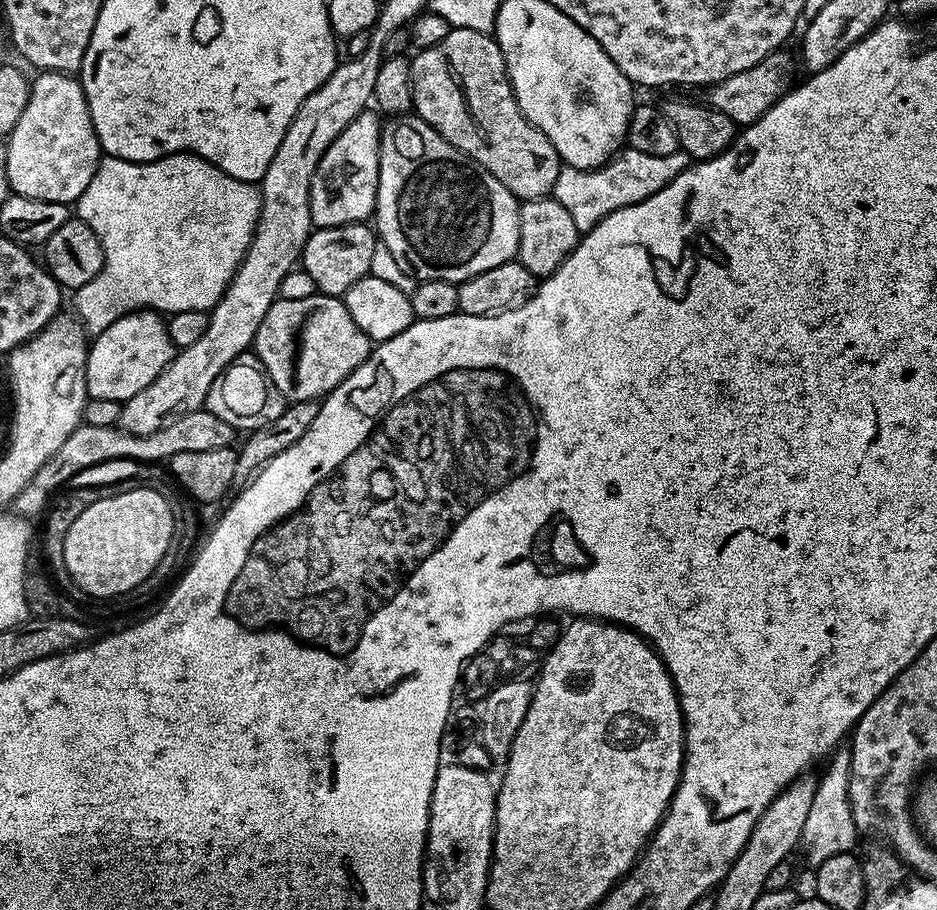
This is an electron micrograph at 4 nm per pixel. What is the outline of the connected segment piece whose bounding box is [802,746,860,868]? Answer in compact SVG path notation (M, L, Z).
M842 746L833 752L827 761L824 776L817 779L813 805L810 806L809 815L803 827L803 846L809 867L815 868L826 862L827 858L835 854L852 852L856 839L860 833L854 826L853 814L850 812L849 802L849 776L851 749Z

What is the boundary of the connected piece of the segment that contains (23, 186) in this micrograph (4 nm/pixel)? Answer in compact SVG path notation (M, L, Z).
M41 71L38 76L37 80L35 77L31 81L30 98L26 102L26 110L22 110L22 118L18 118L14 130L6 138L8 186L18 196L72 206L79 200L86 186L90 186L102 159L102 149L79 79L67 72L55 71Z

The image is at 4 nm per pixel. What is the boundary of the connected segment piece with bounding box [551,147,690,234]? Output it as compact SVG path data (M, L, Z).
M625 147L600 168L575 168L564 164L558 174L558 182L552 187L552 199L562 202L570 214L574 226L581 234L590 231L606 214L622 210L622 206L634 206L662 190L678 174L688 169L690 157L681 150L674 154L642 154L642 150Z

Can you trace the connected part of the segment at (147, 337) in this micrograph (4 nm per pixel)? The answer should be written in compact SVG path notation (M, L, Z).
M137 310L125 312L122 318L118 318L106 330L102 331L91 341L88 349L88 361L86 370L86 386L91 399L110 398L111 400L125 401L134 398L138 390L146 390L158 374L162 374L165 364L172 361L174 349L172 339L168 333L168 325L165 317L155 310Z

